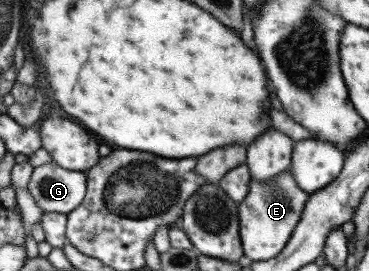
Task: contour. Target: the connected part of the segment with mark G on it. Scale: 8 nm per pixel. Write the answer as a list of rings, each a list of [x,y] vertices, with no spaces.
[[[51,161],[50,163],[33,167],[26,190],[42,211],[67,214],[78,207],[82,198],[84,198],[86,193],[86,175],[82,171],[64,169]]]

